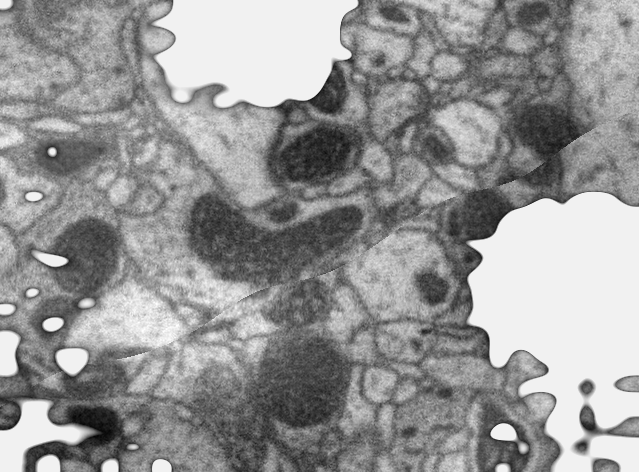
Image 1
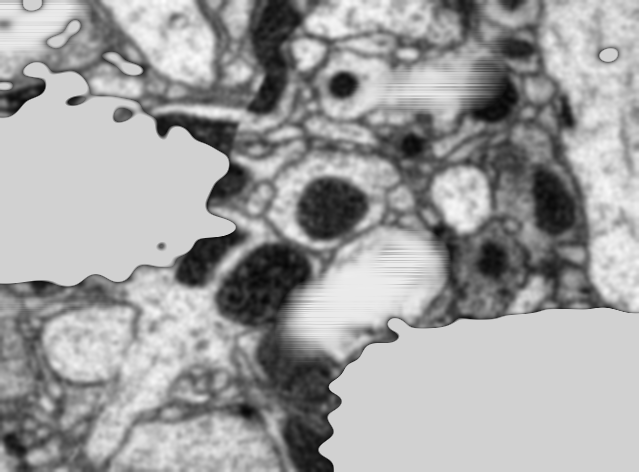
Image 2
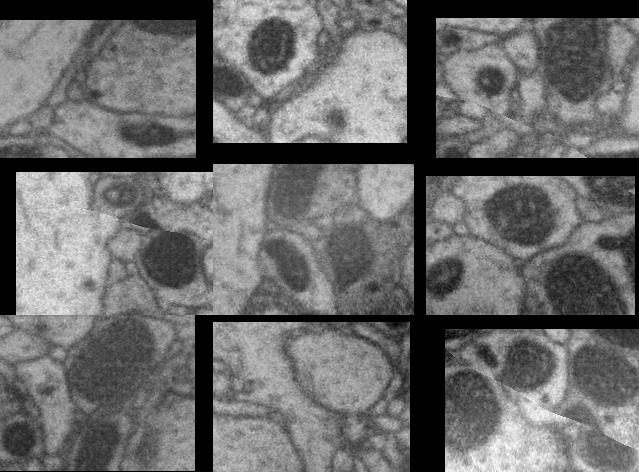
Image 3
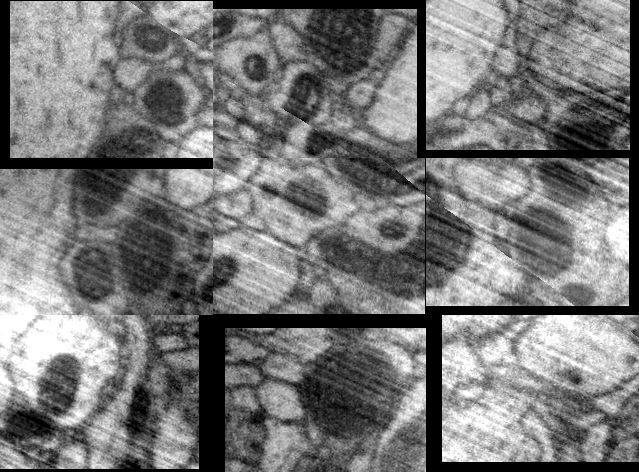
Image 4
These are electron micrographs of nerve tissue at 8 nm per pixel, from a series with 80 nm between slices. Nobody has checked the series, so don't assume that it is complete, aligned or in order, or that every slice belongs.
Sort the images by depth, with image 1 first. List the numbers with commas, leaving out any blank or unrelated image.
1, 4, 3, 2

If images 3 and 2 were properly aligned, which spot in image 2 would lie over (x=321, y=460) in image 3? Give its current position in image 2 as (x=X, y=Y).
(x=92, y=465)

